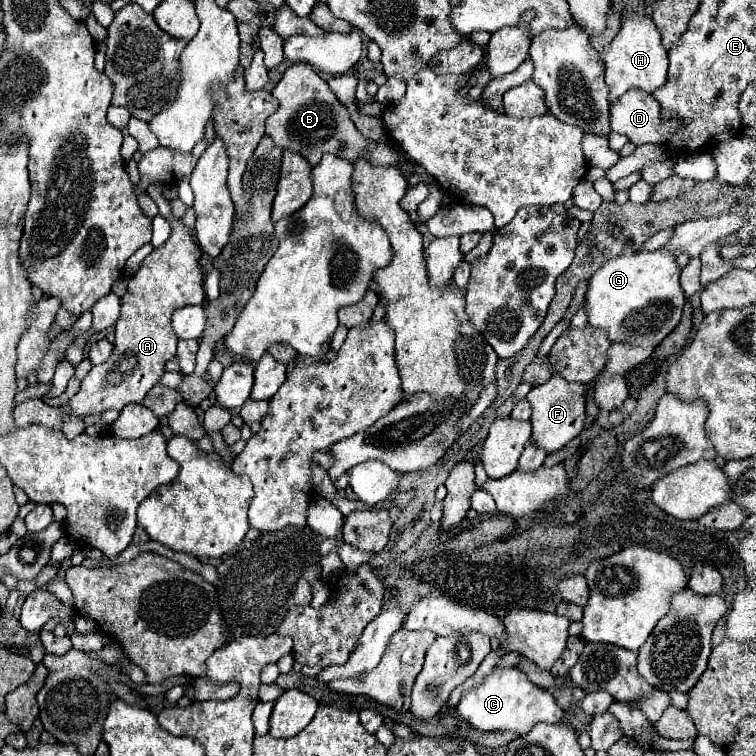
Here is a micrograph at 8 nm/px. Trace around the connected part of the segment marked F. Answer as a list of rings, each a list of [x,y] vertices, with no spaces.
[[[553,374],[545,384],[533,386],[531,392],[527,394],[527,400],[533,408],[531,442],[541,446],[547,454],[561,450],[585,426],[585,398],[583,398],[583,384],[579,384],[579,382],[569,384],[559,374]]]

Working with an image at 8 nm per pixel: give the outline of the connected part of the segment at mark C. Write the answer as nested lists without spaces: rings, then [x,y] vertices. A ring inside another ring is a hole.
[[[493,668],[481,686],[463,694],[461,702],[455,706],[455,712],[477,730],[509,730],[517,736],[525,736],[537,722],[557,724],[563,718],[563,710],[559,708],[555,696],[549,690],[529,682],[529,678],[517,668]]]

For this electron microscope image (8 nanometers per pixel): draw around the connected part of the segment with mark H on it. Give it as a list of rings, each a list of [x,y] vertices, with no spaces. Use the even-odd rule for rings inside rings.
[[[625,16],[619,34],[615,40],[601,52],[601,60],[605,62],[605,84],[609,88],[609,102],[613,104],[619,96],[623,96],[631,88],[639,88],[643,92],[655,92],[667,82],[667,52],[661,46],[661,34],[649,16]]]

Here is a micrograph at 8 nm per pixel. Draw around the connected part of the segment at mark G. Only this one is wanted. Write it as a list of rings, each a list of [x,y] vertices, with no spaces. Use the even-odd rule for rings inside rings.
[[[653,250],[653,252],[635,252],[629,256],[615,256],[607,260],[589,280],[589,288],[585,294],[585,308],[587,308],[587,322],[593,328],[603,328],[611,342],[627,342],[633,346],[649,348],[659,346],[667,334],[673,332],[673,328],[681,320],[685,294],[679,284],[681,268],[675,262],[673,254],[665,254],[665,250]]]

